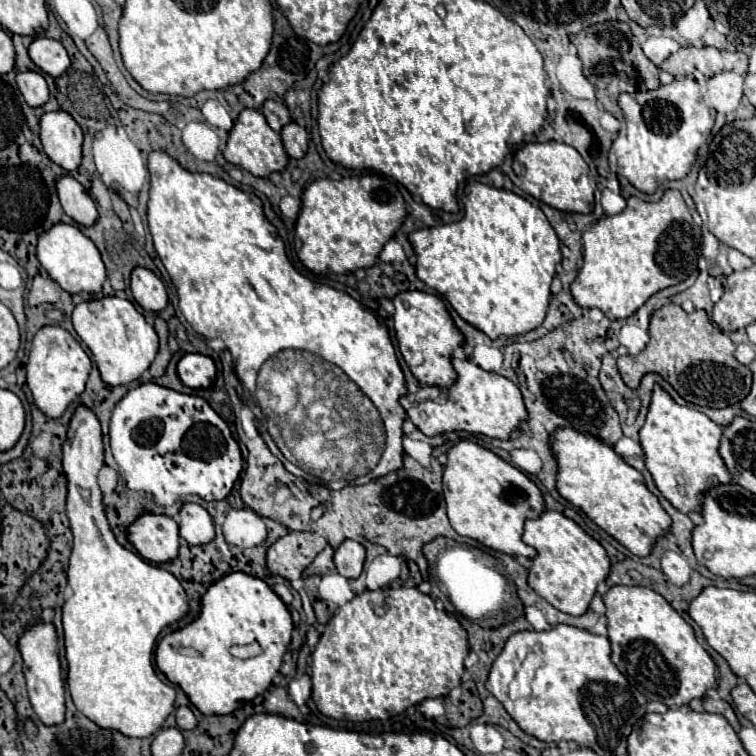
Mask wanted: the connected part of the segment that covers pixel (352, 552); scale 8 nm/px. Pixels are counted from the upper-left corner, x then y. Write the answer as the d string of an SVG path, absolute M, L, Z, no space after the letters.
M343 541L337 551L335 551L335 567L337 571L347 577L347 579L357 579L363 571L363 563L365 563L365 549L361 543L357 541Z

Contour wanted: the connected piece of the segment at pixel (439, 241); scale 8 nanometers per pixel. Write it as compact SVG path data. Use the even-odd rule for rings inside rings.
M467 183L461 201L465 211L461 221L409 233L409 243L417 255L417 277L431 289L439 291L461 319L483 331L489 339L497 339L501 335L523 335L539 327L547 315L551 297L549 287L555 267L561 263L559 239L545 213L527 199L485 183Z

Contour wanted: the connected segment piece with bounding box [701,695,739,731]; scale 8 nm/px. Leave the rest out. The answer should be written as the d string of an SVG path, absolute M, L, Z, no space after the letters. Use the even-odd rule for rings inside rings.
M705 695L701 701L703 701L703 709L705 709L705 711L723 715L723 717L729 721L729 725L731 725L735 731L739 731L739 721L737 721L735 711L731 709L731 705L729 705L727 701L723 701L723 699L715 699L715 697L709 697L709 695Z

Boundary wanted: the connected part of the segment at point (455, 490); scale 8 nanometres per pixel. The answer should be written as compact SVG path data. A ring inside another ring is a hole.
M459 441L457 445L453 445L447 451L447 463L443 467L443 497L447 503L447 517L451 521L451 527L459 535L471 537L471 539L483 543L485 547L507 553L507 555L523 555L529 559L533 559L537 555L537 551L533 547L523 543L521 535L523 535L525 519L539 517L545 511L545 503L543 503L543 497L541 497L541 491L537 489L537 485L511 463L503 461L501 457L493 455L491 451L483 449L481 445L477 445L473 441Z

